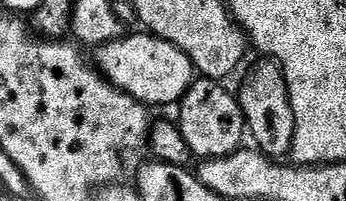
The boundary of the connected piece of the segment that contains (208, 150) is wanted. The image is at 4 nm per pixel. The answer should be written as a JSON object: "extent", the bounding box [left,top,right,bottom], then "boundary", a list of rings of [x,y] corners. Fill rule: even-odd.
{"extent":[177,79,249,158],"boundary":[[[196,79],[177,106],[178,129],[196,158],[228,157],[244,148],[243,136],[246,138],[249,133],[246,117],[239,106],[238,96],[225,86],[210,79]]]}

